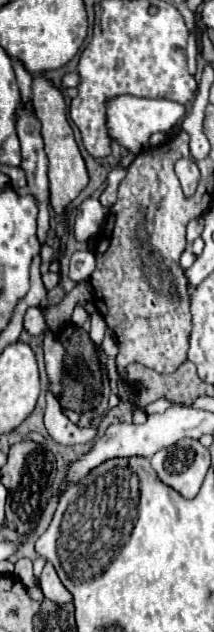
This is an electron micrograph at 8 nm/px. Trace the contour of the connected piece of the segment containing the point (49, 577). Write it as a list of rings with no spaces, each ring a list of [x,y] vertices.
[[[47,562],[39,578],[41,578],[41,590],[43,590],[43,596],[45,598],[53,600],[55,604],[67,604],[67,602],[73,600],[71,592],[61,584],[61,580],[59,580],[53,564]]]

